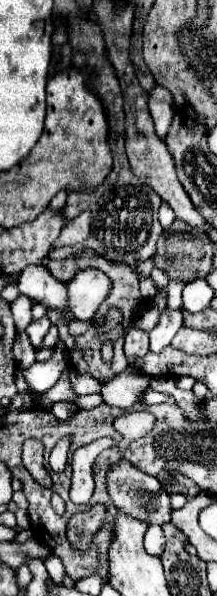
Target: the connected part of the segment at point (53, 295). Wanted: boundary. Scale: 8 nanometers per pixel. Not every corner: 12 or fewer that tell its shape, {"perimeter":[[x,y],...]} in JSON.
{"perimeter":[[43,264],[27,266],[17,288],[23,296],[71,316],[67,286]]}

